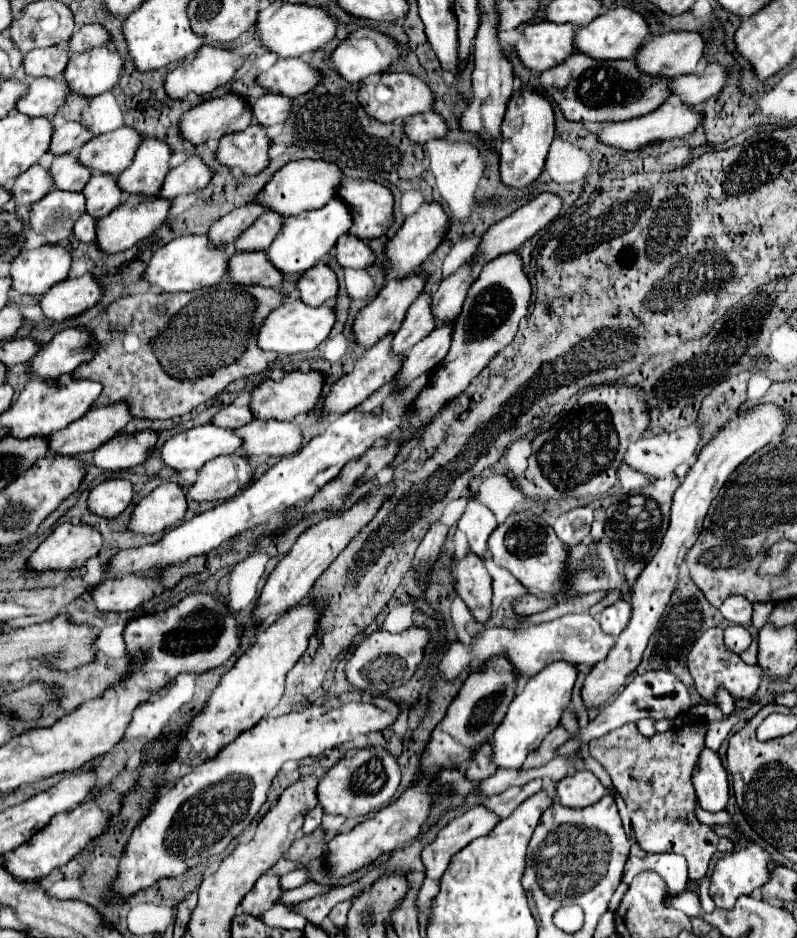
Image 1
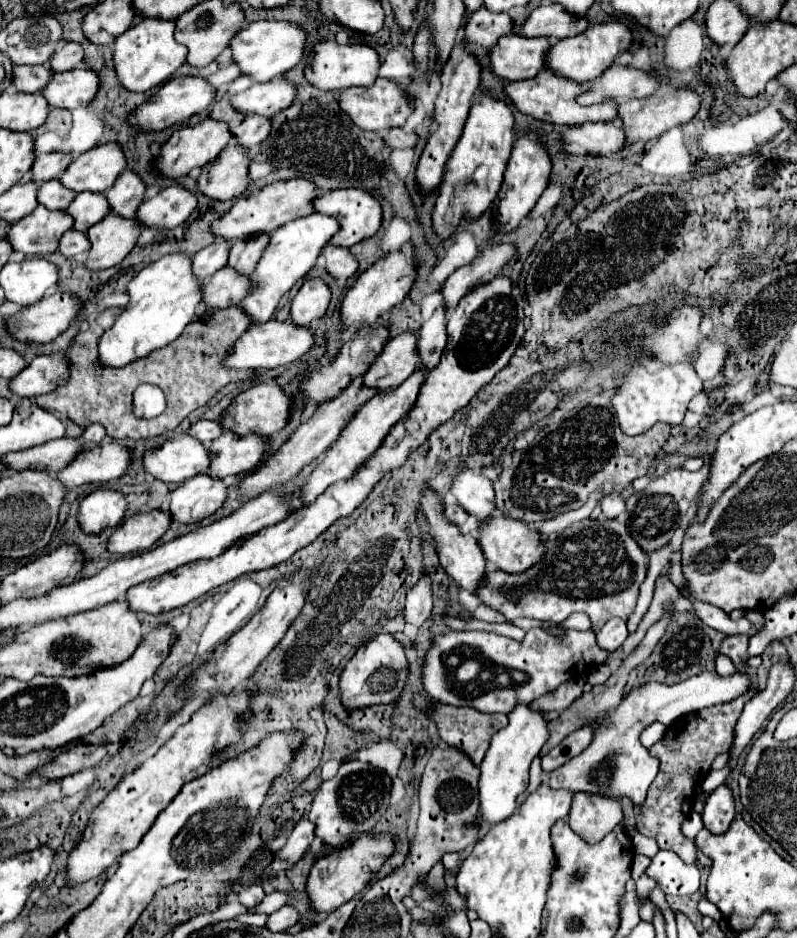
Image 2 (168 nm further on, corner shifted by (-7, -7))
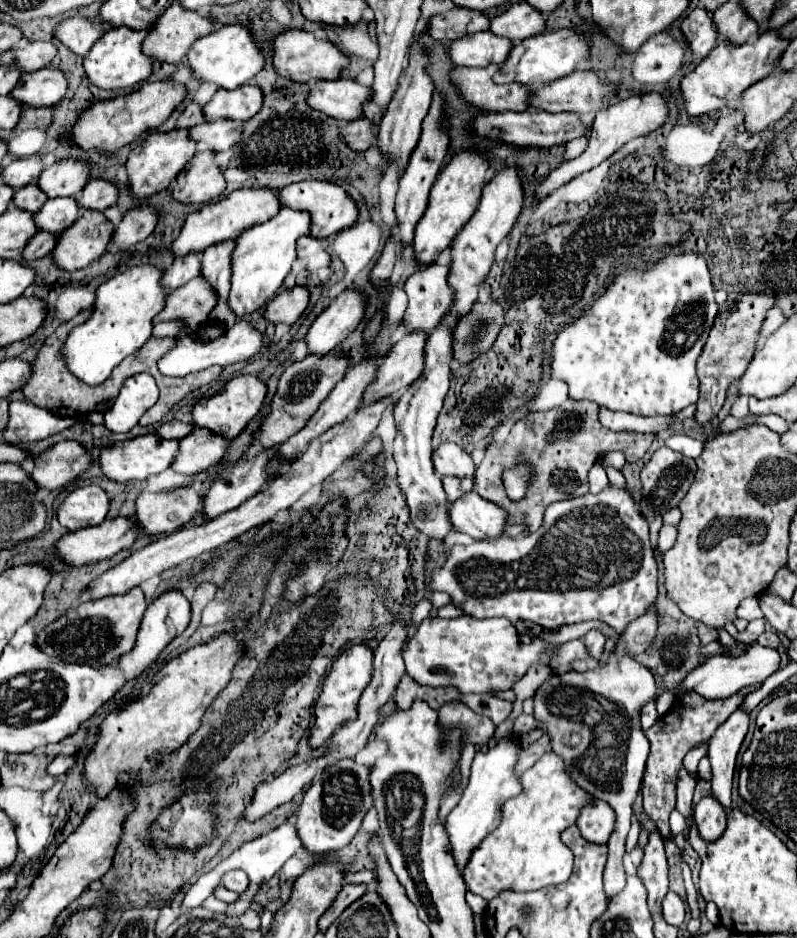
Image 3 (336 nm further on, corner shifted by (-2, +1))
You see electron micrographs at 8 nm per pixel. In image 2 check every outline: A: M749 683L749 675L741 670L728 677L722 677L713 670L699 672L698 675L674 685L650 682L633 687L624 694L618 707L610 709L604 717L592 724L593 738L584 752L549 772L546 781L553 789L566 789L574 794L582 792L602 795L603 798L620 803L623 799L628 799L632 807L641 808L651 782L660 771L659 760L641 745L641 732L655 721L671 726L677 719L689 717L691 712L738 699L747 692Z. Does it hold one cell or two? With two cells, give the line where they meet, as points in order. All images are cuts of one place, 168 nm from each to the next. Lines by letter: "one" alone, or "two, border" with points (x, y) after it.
A: one

